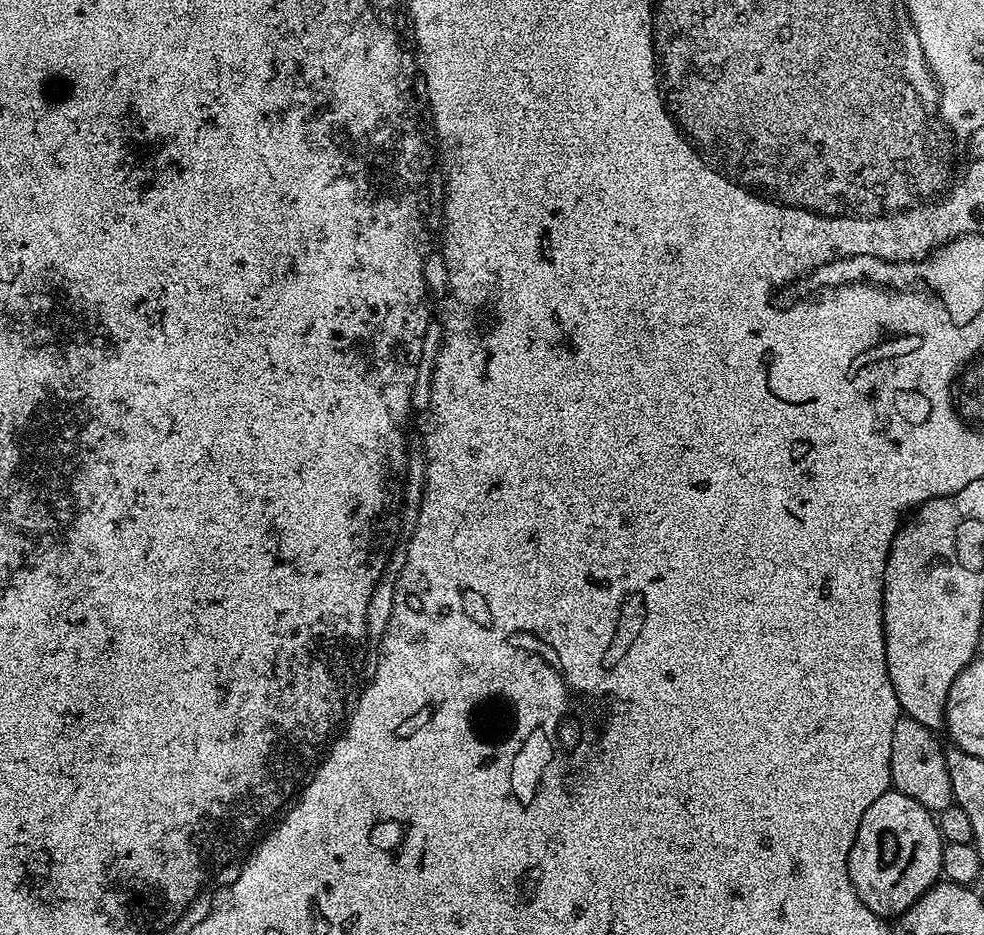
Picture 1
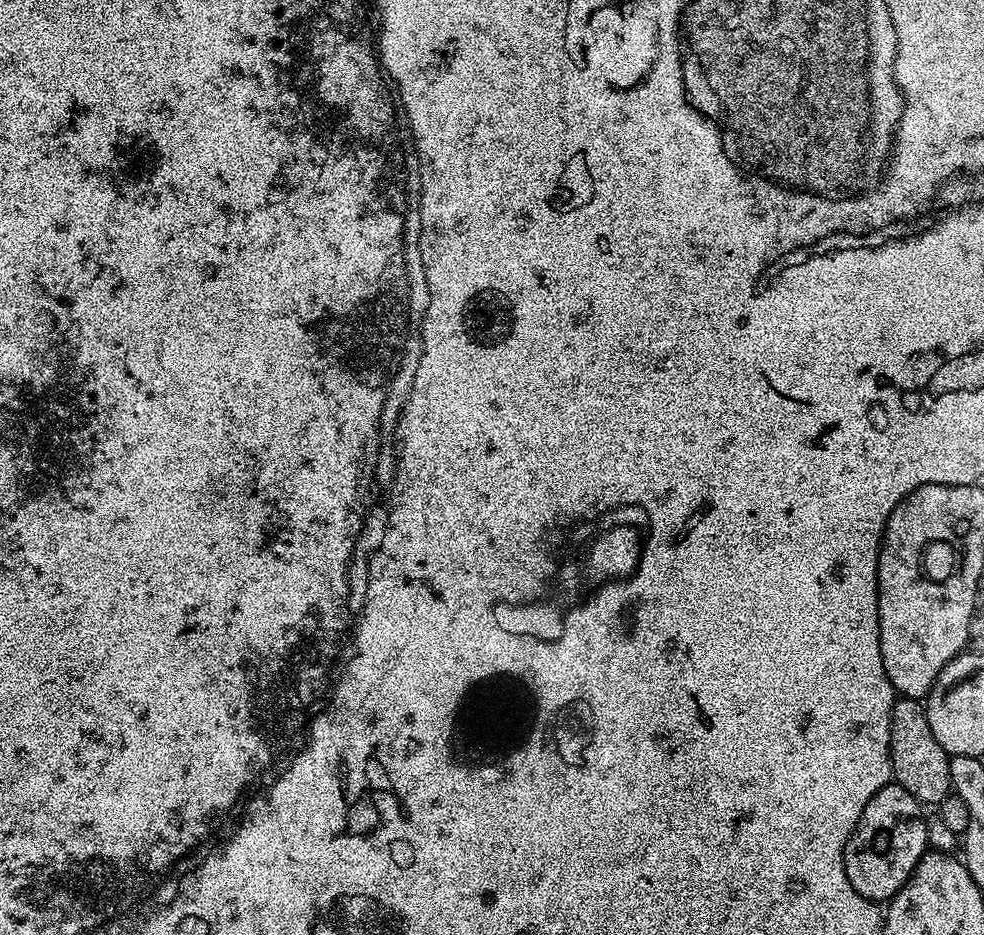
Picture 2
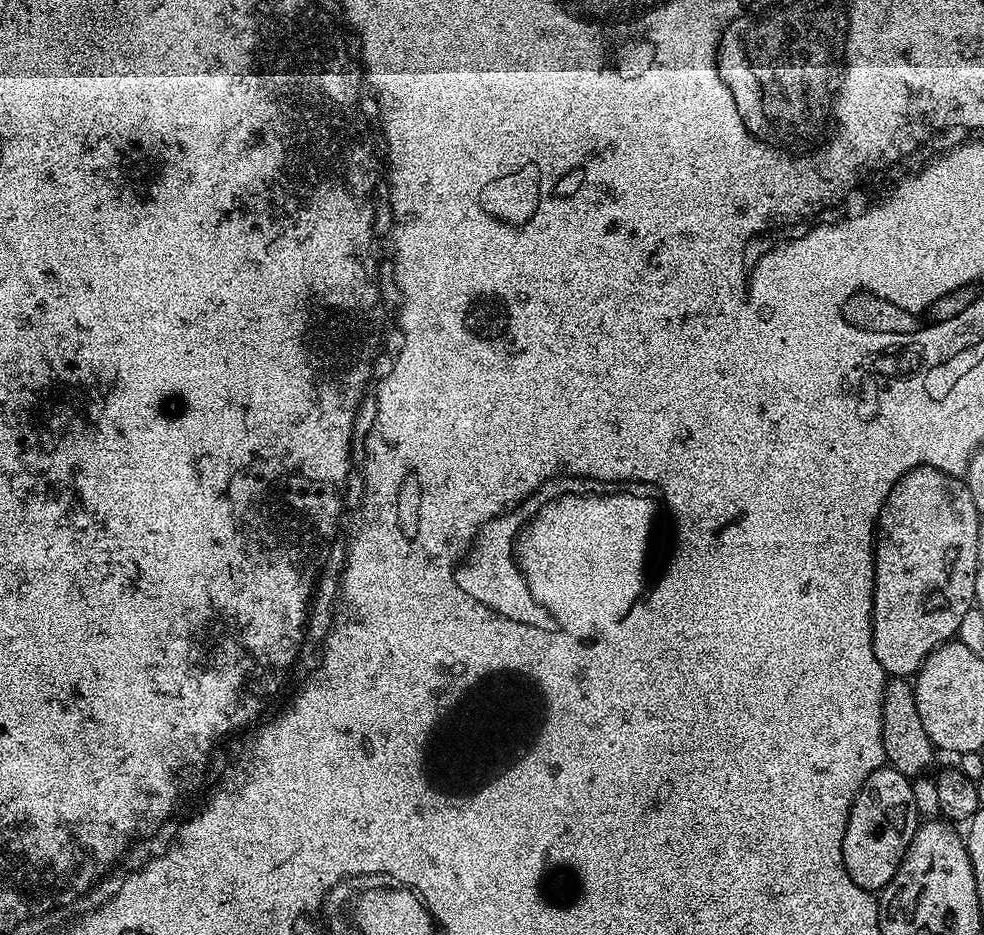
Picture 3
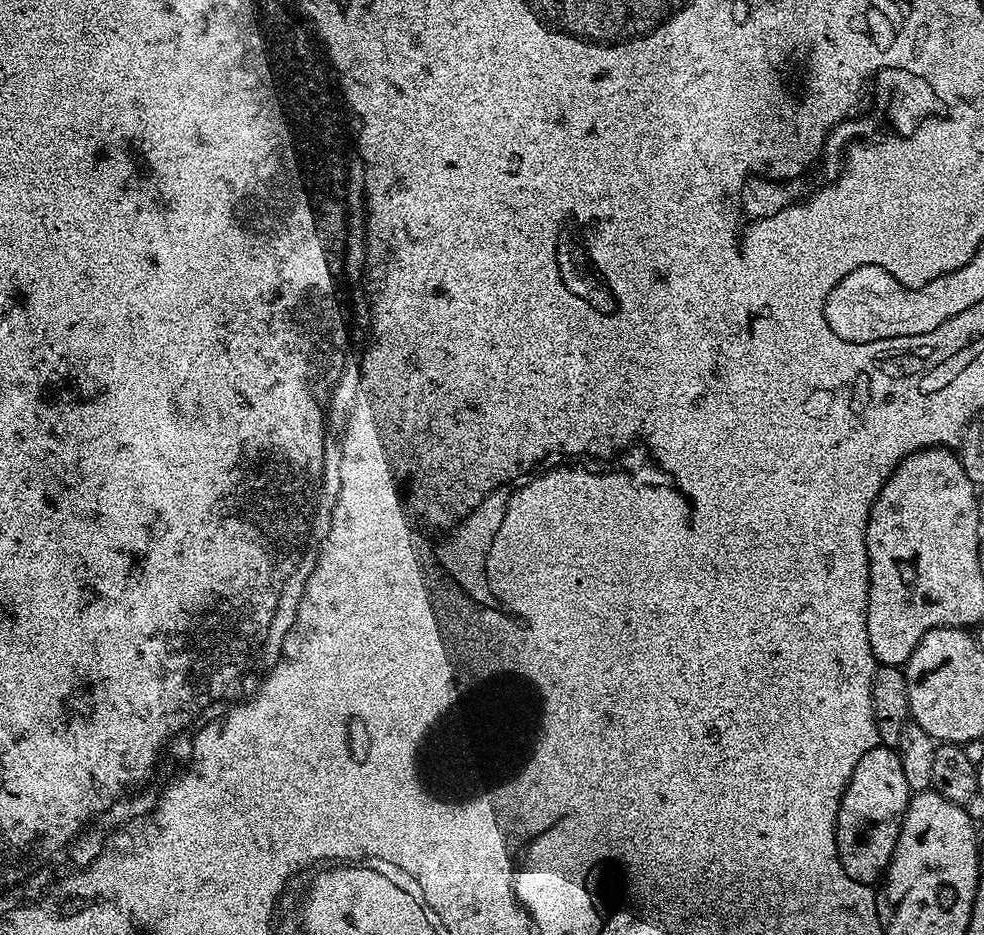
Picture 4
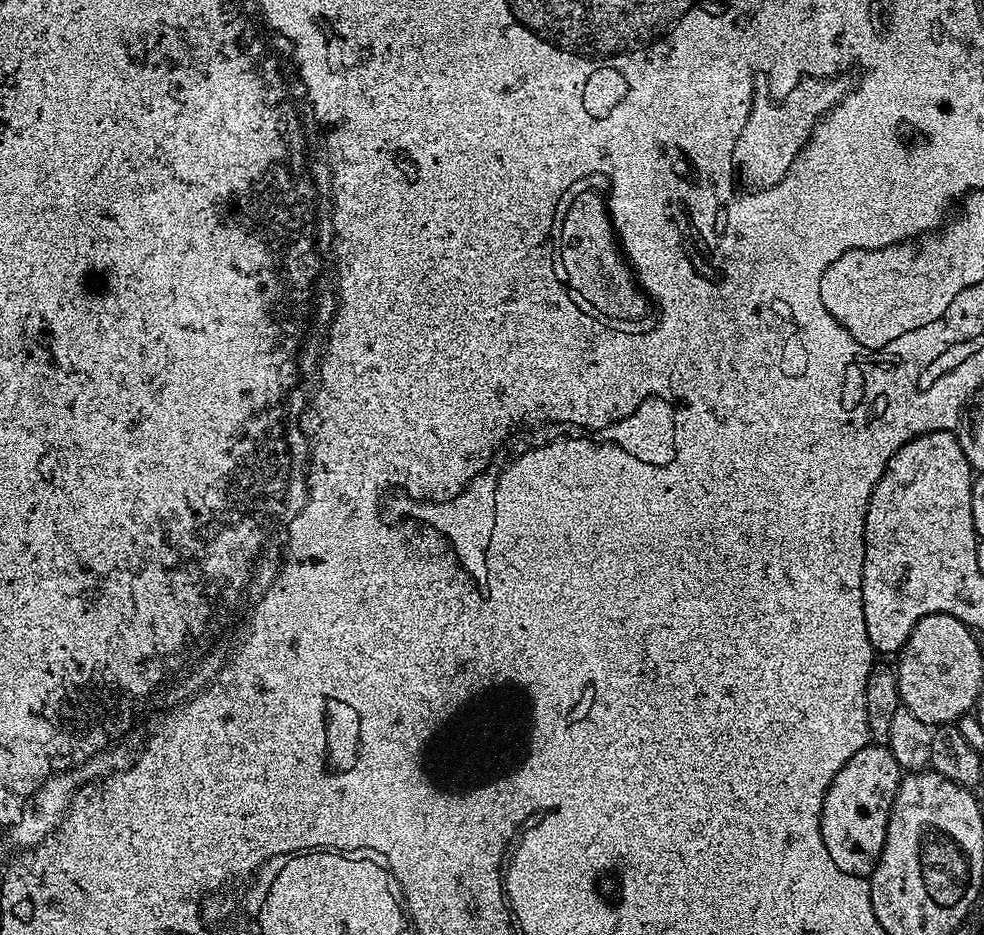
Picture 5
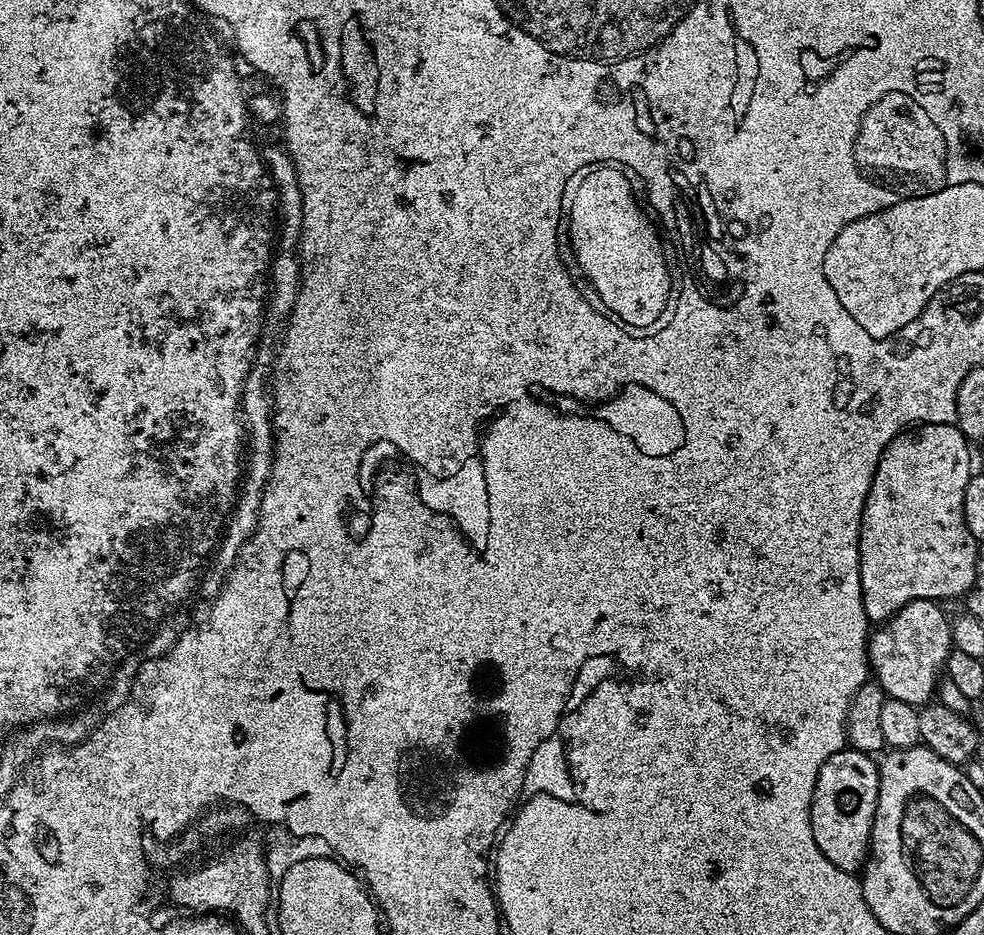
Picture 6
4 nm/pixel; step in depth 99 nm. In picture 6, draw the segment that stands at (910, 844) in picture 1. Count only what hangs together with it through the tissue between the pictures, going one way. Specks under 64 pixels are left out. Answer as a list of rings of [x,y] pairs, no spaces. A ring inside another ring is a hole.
[[[847,746],[838,754],[830,754],[830,758],[822,762],[822,770],[818,770],[818,782],[814,786],[814,798],[810,806],[814,842],[818,842],[818,850],[822,850],[822,854],[826,854],[826,858],[830,858],[830,862],[834,862],[838,870],[859,873],[870,855],[879,785],[879,763],[869,753],[859,752]]]

